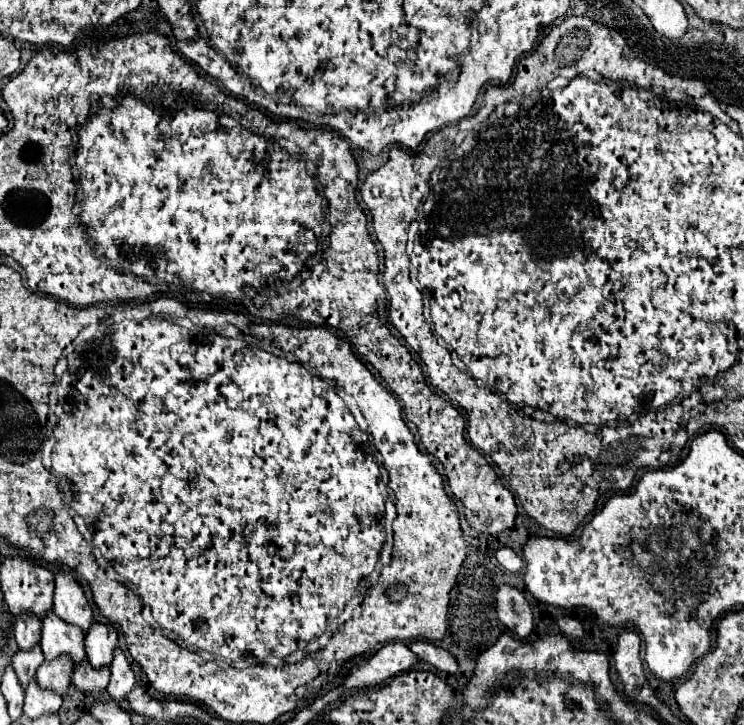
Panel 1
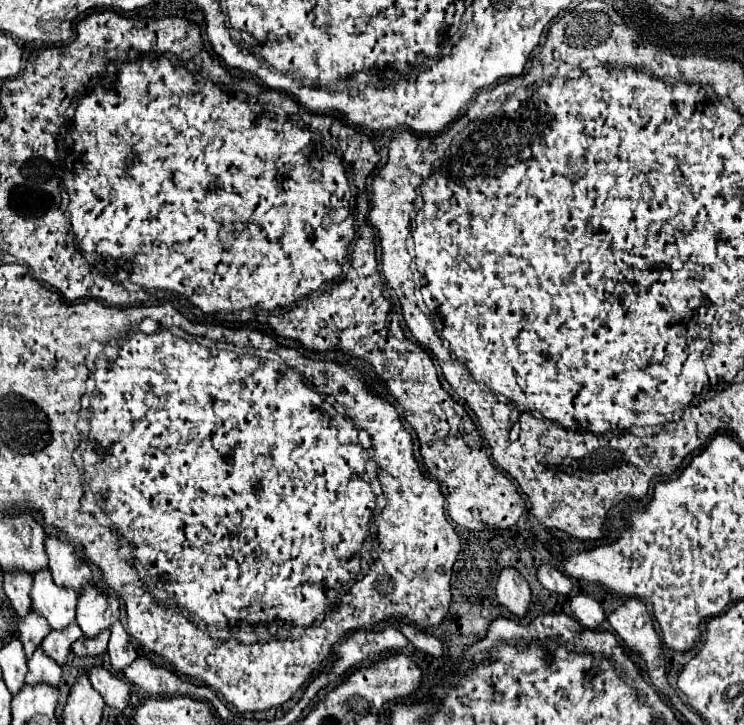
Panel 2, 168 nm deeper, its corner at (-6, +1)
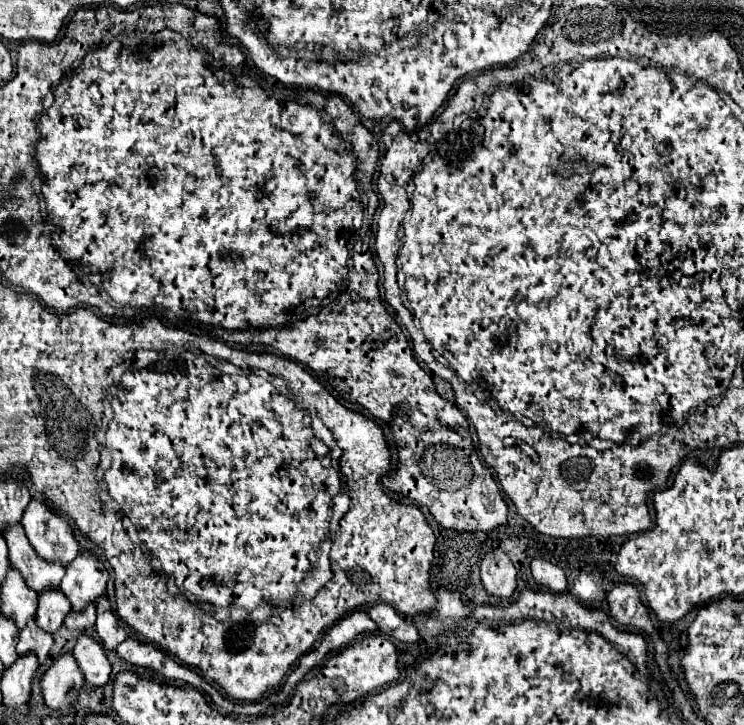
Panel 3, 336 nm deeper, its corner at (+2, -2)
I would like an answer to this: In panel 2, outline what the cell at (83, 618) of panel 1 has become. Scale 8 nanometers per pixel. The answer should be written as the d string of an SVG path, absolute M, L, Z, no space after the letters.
M45 537L45 553L57 585L69 585L79 593L81 587L91 581L89 563L75 553L75 547L69 541Z

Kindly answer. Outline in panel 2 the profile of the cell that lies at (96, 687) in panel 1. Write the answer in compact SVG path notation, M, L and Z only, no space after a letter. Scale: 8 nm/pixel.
M101 631L97 637L79 637L73 643L73 653L77 657L93 657L93 655L103 655L107 651L107 641L109 641L109 631Z

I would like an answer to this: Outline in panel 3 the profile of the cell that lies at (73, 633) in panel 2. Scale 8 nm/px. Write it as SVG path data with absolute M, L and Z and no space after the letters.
M47 592L39 596L39 610L37 610L37 624L47 632L55 634L63 626L63 618L71 612L71 604L63 592Z

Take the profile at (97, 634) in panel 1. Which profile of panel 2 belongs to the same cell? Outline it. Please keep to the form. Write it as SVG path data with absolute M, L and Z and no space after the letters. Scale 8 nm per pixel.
M93 581L87 583L77 599L77 623L83 635L93 637L109 629L119 619L119 601L115 595L105 595Z

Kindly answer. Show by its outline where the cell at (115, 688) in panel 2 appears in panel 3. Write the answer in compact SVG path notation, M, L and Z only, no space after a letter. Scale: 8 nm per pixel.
M87 634L79 636L79 640L73 648L73 656L75 656L85 680L91 686L101 688L111 682L111 664L105 656L105 650L91 636L87 636Z

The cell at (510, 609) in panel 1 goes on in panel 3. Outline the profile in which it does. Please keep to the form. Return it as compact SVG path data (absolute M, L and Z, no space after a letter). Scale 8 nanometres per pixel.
M491 550L481 560L481 582L485 590L501 600L509 600L517 590L517 570L501 550Z

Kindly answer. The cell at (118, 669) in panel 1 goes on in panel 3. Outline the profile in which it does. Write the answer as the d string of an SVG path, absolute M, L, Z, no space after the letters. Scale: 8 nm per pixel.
M99 598L97 600L97 622L95 622L95 630L97 630L101 642L103 642L103 646L107 650L117 650L117 646L127 640L125 624L113 614L111 604L109 604L107 598Z

